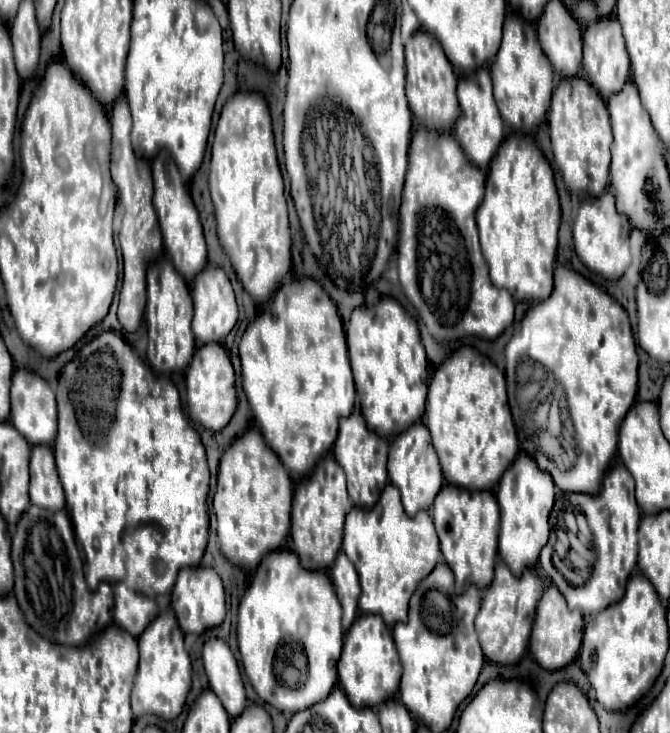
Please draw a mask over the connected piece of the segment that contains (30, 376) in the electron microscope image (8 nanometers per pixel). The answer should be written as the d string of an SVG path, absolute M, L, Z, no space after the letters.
M15 369L11 379L11 419L13 427L29 441L29 445L49 445L57 435L57 403L49 383L29 369Z

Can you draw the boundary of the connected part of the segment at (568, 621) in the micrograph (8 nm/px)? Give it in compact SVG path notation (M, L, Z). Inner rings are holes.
M549 585L537 605L537 617L531 633L531 653L535 661L549 671L569 665L579 653L583 639L583 625L585 625L583 615L577 613L577 609L569 609L565 605L565 597L561 597L561 591L555 585Z

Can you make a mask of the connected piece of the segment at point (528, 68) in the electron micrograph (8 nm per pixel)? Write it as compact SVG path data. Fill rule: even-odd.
M513 11L505 19L501 49L491 61L491 77L495 103L503 121L513 131L533 133L547 115L555 73L553 65L549 65L549 59L545 57L545 53L541 53L541 47L537 45L535 25L525 25L525 21L521 21L521 17L517 17L517 13Z

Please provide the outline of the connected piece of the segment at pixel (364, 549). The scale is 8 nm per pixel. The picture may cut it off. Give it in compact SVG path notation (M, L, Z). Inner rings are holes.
M389 483L381 501L373 509L351 509L345 517L345 537L343 553L353 561L359 581L361 597L359 609L363 613L377 613L387 625L397 621L407 621L409 597L423 577L427 577L433 567L441 561L441 549L437 533L433 529L433 519L427 511L409 517L403 511L399 489Z

